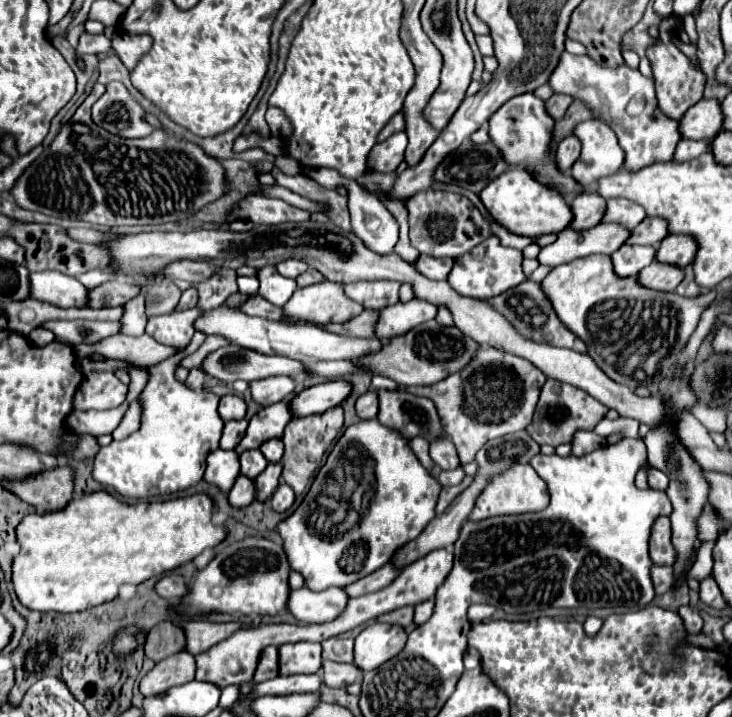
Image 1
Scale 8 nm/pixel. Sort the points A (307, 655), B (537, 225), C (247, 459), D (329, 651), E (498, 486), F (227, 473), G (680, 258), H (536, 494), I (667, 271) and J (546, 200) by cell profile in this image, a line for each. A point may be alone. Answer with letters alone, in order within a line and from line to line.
A
B J
C
D
E H
F
G
I

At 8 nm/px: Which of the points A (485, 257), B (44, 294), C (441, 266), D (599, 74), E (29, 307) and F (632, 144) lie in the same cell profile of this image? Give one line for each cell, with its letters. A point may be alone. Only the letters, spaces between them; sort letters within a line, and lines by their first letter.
A
B
C
D F
E

